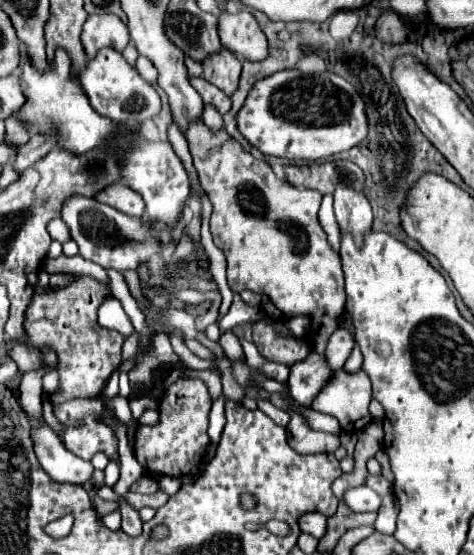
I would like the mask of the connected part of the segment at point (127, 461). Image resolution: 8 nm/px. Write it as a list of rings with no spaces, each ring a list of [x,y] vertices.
[[[127,442],[119,444],[119,452],[121,452],[121,478],[119,478],[119,484],[115,484],[115,492],[117,494],[125,494],[129,492],[129,486],[143,474],[143,468],[137,464],[135,456],[133,456],[133,450],[129,448]]]

